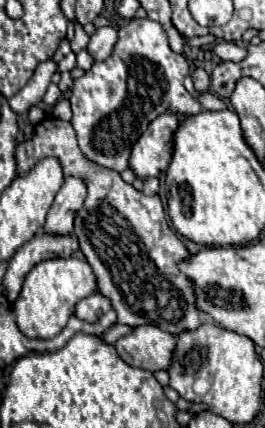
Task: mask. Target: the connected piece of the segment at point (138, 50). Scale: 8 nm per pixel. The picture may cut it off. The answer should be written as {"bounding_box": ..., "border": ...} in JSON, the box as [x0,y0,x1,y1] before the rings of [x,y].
{"bounding_box":[70,18,202,172],"border":[[[134,18],[132,22],[124,24],[118,30],[118,44],[114,46],[112,56],[104,62],[94,62],[94,66],[82,78],[74,80],[74,90],[70,92],[70,104],[74,112],[72,126],[76,130],[82,154],[102,168],[112,168],[116,172],[128,170],[132,146],[156,116],[164,112],[178,112],[188,116],[202,112],[202,104],[196,102],[182,84],[188,74],[188,60],[170,48],[168,34],[160,22],[154,22],[150,18]]]}

